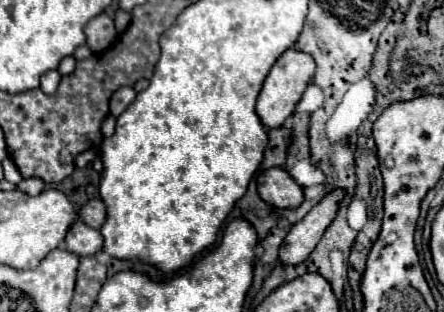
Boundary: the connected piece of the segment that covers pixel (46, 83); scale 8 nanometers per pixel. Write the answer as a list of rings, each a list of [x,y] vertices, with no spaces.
[[[47,71],[47,73],[41,77],[41,91],[45,91],[47,95],[53,95],[53,93],[57,91],[59,81],[61,81],[59,71]]]

